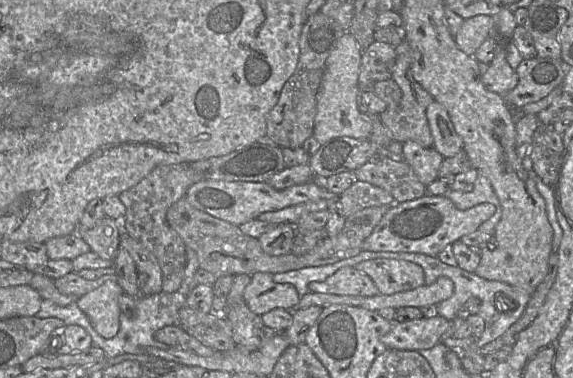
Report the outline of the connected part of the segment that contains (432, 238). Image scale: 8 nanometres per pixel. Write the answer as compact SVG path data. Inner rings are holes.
M429 195L405 201L391 207L363 243L363 251L421 253L437 256L447 245L478 230L495 212L491 203L480 203L467 210L459 210L444 195Z

